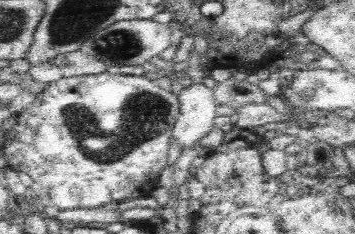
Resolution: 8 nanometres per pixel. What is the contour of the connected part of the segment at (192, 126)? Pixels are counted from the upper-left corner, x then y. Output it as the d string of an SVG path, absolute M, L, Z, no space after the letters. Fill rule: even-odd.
M198 83L186 87L179 95L180 114L172 136L180 151L190 151L210 133L218 105L213 91Z

